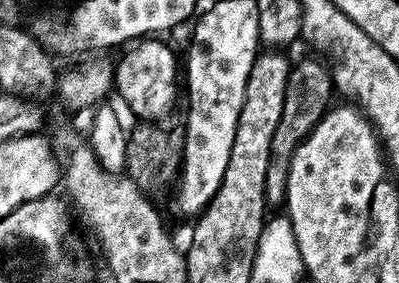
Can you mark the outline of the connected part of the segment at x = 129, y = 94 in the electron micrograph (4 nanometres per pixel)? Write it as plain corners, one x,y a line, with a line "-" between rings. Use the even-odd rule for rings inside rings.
143,38
132,43
127,52
113,68
113,88
121,99
127,103
127,108
133,115
139,116
143,122
159,122
171,112
175,104
175,95
180,95
181,88
175,85
175,79
180,79
181,68
175,65
175,56
167,44
162,44
159,38

